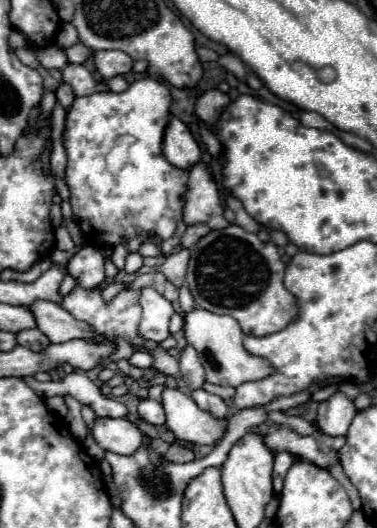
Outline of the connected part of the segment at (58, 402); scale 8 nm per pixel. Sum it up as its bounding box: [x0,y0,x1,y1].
[45,396,68,417]

